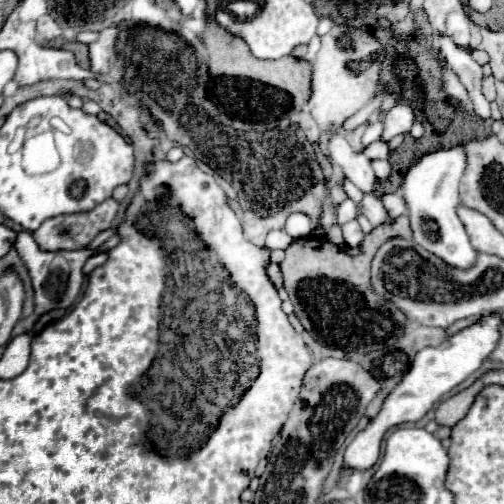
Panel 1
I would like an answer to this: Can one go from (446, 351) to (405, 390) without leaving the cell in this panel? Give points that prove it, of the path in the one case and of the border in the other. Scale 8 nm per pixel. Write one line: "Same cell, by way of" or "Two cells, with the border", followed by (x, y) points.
Same cell, by way of (428, 374)

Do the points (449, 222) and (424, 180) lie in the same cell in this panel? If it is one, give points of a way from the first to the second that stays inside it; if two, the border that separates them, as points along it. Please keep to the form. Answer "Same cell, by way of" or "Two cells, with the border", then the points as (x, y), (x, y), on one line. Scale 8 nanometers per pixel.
Same cell, by way of (433, 205)

